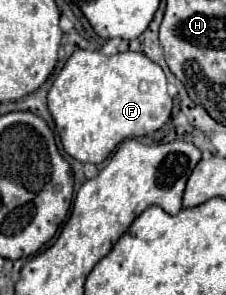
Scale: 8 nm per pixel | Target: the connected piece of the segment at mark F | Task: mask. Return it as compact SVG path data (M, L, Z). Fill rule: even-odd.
M76 50L48 92L48 110L66 154L80 162L100 164L120 142L160 130L170 118L172 98L166 92L162 68L144 54L104 56L102 52Z

